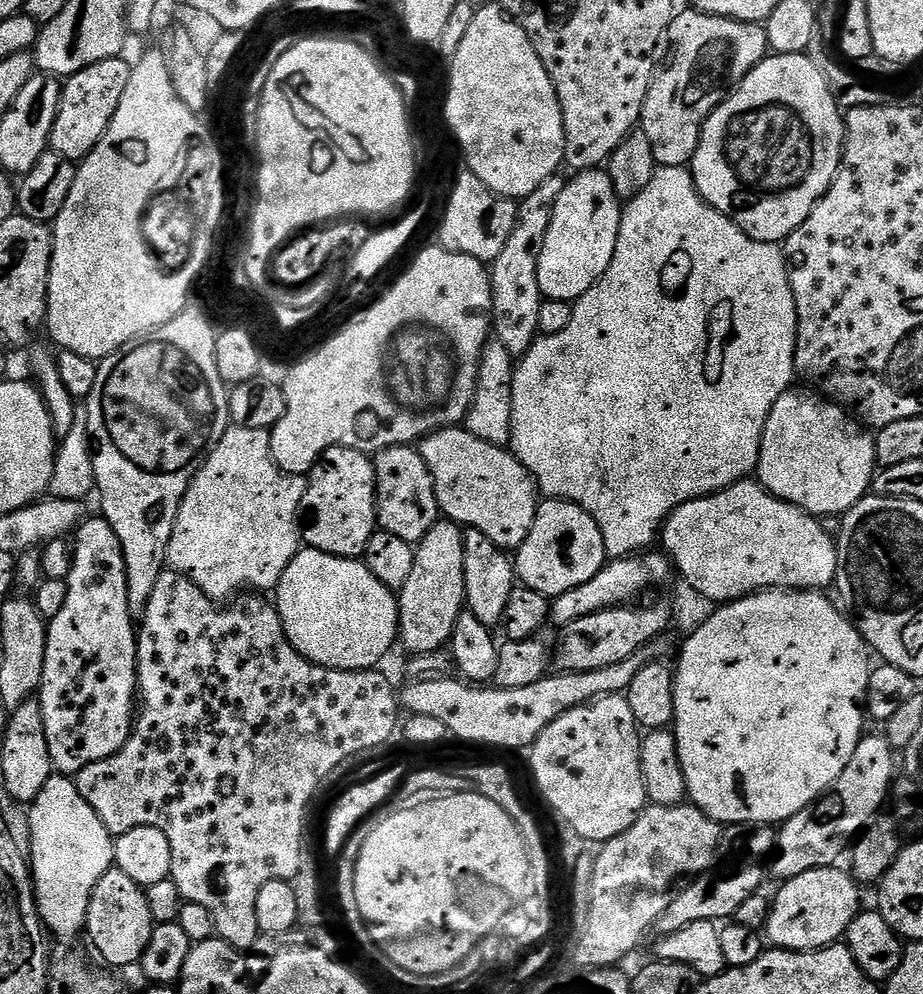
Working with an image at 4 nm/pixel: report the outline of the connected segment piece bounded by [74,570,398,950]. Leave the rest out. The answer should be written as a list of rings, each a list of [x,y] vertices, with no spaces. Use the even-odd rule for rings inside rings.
[[[165,570],[150,593],[150,602],[146,614],[138,624],[136,642],[136,683],[138,685],[138,715],[132,725],[130,738],[110,758],[94,762],[76,773],[74,783],[78,794],[98,814],[98,818],[109,830],[127,830],[138,826],[160,828],[170,842],[172,859],[171,880],[175,882],[181,897],[187,902],[198,902],[210,910],[214,918],[216,936],[237,950],[255,949],[262,933],[258,926],[257,903],[262,886],[271,880],[295,881],[304,852],[304,815],[308,812],[308,803],[316,796],[320,783],[335,768],[340,768],[351,756],[359,752],[368,752],[371,748],[380,748],[392,735],[397,735],[398,692],[380,670],[364,668],[361,672],[343,672],[337,668],[324,668],[320,664],[311,664],[286,638],[280,615],[275,607],[263,600],[263,595],[248,594],[244,608],[228,608],[220,612],[221,605],[207,596],[190,578],[181,572]]]

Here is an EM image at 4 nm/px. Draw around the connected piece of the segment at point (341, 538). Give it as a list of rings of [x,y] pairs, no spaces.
[[[331,448],[316,460],[306,479],[308,489],[300,503],[301,541],[326,554],[363,557],[370,538],[378,530],[373,457],[353,448]]]

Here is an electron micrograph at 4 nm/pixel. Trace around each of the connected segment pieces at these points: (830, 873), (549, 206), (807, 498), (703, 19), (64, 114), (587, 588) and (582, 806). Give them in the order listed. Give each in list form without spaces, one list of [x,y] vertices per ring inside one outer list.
[[[840,866],[806,870],[806,874],[785,880],[779,887],[776,897],[771,897],[766,925],[767,939],[774,948],[785,948],[791,952],[829,948],[847,933],[850,922],[854,922],[862,910],[861,885],[851,871],[844,869],[843,872]]]
[[[557,174],[546,178],[546,182],[542,182],[534,194],[519,201],[514,230],[510,230],[510,238],[506,238],[502,254],[498,254],[498,258],[490,264],[494,340],[506,346],[513,358],[525,356],[540,336],[538,310],[542,310],[542,297],[538,286],[538,254],[542,250],[542,242],[546,242],[546,230],[550,230],[554,206],[566,183],[565,177],[562,177]]]
[[[793,386],[782,394],[782,398],[778,398],[778,402],[774,402],[770,418],[766,418],[766,430],[762,430],[762,446],[755,475],[771,496],[785,500],[787,504],[817,518],[840,518],[863,496],[869,495],[872,478],[878,471],[873,437],[871,431],[861,427],[840,405],[833,404],[815,390]]]
[[[687,10],[688,12],[677,11],[672,18],[672,25],[668,27],[666,33],[666,48],[668,44],[668,61],[659,65],[658,71],[652,78],[652,85],[646,94],[646,102],[644,109],[640,115],[639,127],[646,134],[646,138],[650,138],[650,150],[654,150],[654,158],[657,165],[662,168],[683,168],[691,165],[694,154],[698,150],[698,142],[700,135],[704,129],[704,123],[710,118],[710,114],[720,105],[724,99],[728,97],[729,92],[742,82],[742,78],[746,78],[746,74],[750,74],[750,70],[754,70],[754,66],[758,66],[763,62],[764,57],[769,55],[768,39],[766,38],[766,30],[763,23],[751,24],[750,22],[742,22],[734,18],[726,18],[725,16],[711,16],[705,12],[697,12],[695,10]]]
[[[117,58],[94,62],[94,66],[86,66],[86,70],[67,77],[60,90],[60,105],[54,130],[48,139],[51,151],[62,154],[73,162],[85,160],[94,146],[98,146],[102,134],[106,134],[118,110],[118,102],[122,102],[122,94],[126,94],[131,73],[132,64],[124,61],[124,58]]]
[[[660,550],[609,559],[603,570],[590,578],[590,582],[582,582],[582,586],[574,586],[574,590],[566,590],[566,594],[552,600],[551,623],[556,623],[557,629],[563,630],[567,624],[578,622],[578,618],[586,618],[607,608],[631,605],[643,597],[640,596],[643,592],[662,587],[671,576],[674,576],[674,565]]]
[[[627,695],[600,696],[588,704],[578,706],[550,722],[532,744],[532,776],[544,800],[584,839],[596,846],[603,846],[618,834],[630,830],[648,804],[646,786],[642,778],[640,761],[641,729],[630,710]]]

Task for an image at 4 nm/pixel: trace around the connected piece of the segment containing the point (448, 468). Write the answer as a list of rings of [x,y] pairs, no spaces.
[[[464,426],[440,428],[437,432],[431,432],[419,441],[418,451],[434,478],[438,506],[448,520],[465,529],[473,528],[486,534],[490,542],[505,550],[515,550],[522,546],[522,542],[526,542],[526,534],[530,534],[530,526],[534,526],[538,507],[538,499],[536,500],[538,489],[526,466],[518,462],[513,452],[498,444],[482,442],[482,438],[478,438]]]

